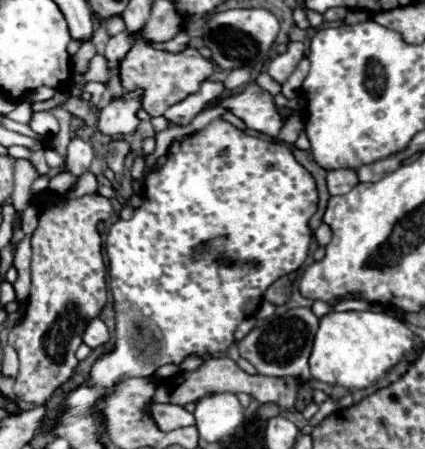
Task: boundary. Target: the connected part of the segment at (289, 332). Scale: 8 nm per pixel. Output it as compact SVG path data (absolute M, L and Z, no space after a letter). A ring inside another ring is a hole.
M290 308L280 318L274 318L274 322L266 322L266 328L254 328L250 334L246 334L238 342L238 350L240 356L246 358L258 370L258 374L310 380L308 358L312 352L316 330L318 330L318 318L314 316L312 308Z

